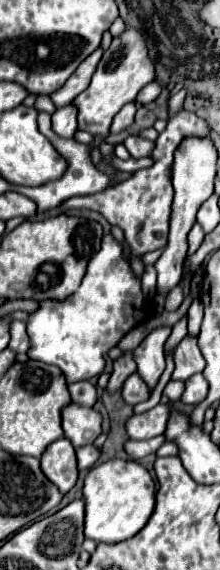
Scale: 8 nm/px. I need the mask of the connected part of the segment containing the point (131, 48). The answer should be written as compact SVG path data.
M125 29L125 33L117 39L113 39L111 47L105 51L105 55L99 61L99 67L91 79L91 85L73 99L73 107L77 109L77 121L79 131L87 131L93 137L107 139L109 137L109 123L119 113L119 109L135 101L139 89L143 89L149 81L155 79L153 63L147 55L147 45L141 33L133 33L133 29Z

